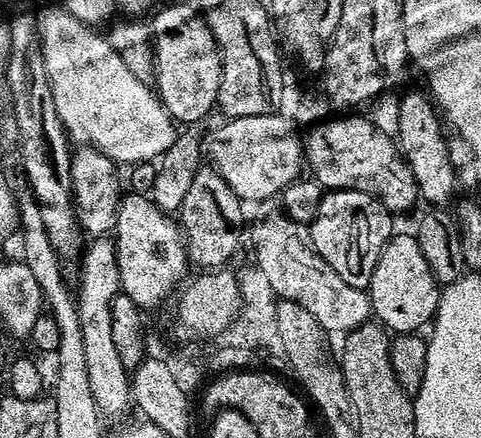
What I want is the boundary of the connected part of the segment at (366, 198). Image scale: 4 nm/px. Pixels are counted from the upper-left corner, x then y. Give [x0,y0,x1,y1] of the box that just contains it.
[309,191,393,289]

